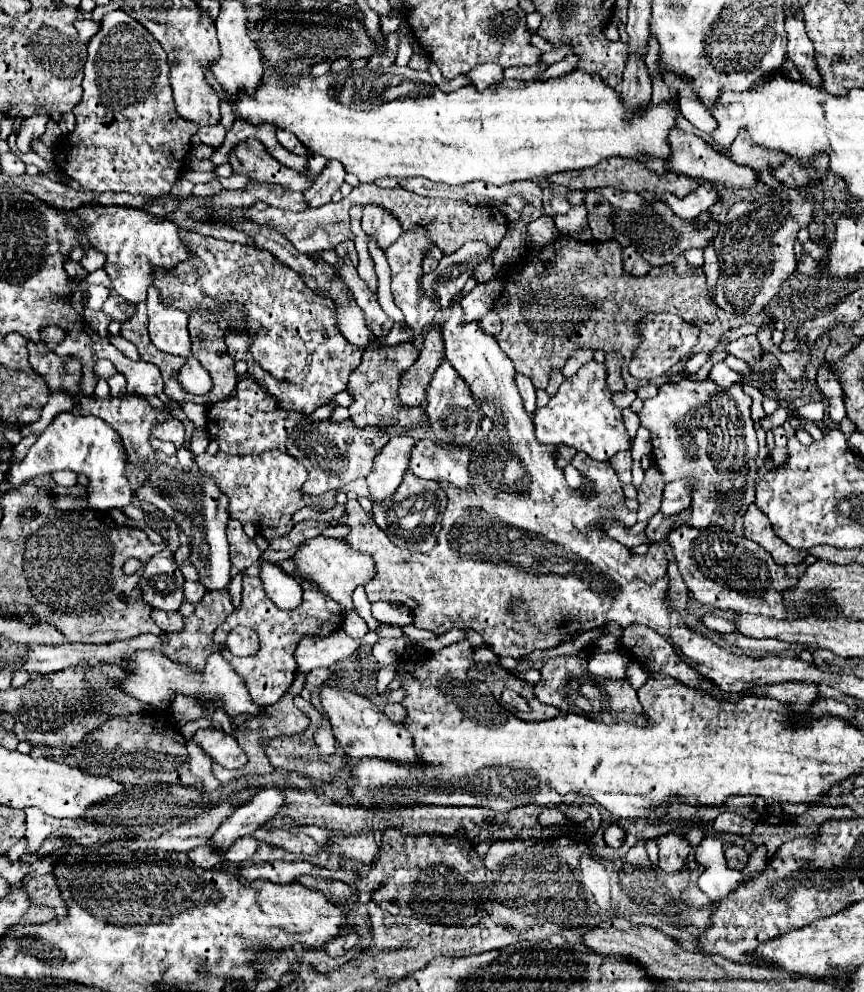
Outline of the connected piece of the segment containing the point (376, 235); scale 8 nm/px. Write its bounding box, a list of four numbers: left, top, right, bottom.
[361,204,403,250]

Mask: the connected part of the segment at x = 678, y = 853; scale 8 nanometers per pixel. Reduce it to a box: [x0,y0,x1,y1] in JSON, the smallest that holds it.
[657,834,689,874]

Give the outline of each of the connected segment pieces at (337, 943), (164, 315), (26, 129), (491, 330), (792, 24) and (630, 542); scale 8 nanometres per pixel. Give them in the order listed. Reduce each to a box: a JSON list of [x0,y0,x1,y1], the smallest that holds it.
[[325,926,357,958],[147,286,191,356],[17,114,49,152],[479,310,501,336],[785,18,823,86],[605,522,651,548]]

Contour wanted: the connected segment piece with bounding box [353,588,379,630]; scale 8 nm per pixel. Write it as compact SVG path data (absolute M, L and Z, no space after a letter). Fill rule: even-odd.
M357 588L357 590L353 592L353 604L355 604L355 612L367 622L369 630L375 630L375 628L379 626L379 622L371 616L371 604L369 604L369 600L367 600L363 588Z

